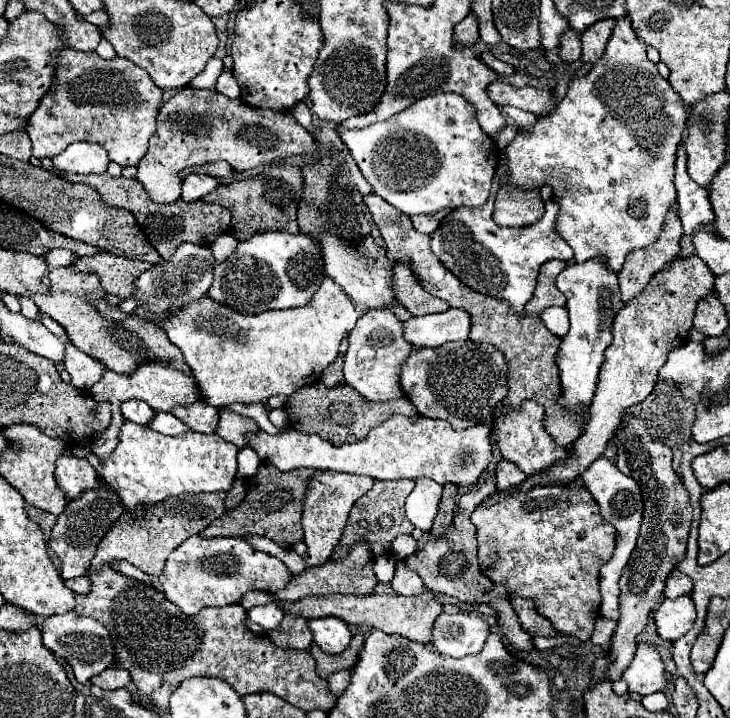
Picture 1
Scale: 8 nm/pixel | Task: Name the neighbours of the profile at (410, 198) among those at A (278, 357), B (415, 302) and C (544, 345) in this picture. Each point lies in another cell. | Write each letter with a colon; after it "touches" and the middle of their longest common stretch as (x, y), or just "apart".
A: apart
B: apart
C: touches (391, 204)

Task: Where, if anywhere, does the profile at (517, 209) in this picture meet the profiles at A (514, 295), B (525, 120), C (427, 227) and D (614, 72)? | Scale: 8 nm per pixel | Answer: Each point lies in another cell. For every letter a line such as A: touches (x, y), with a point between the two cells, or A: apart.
A: touches (524, 225)
B: apart
C: apart
D: touches (520, 189)

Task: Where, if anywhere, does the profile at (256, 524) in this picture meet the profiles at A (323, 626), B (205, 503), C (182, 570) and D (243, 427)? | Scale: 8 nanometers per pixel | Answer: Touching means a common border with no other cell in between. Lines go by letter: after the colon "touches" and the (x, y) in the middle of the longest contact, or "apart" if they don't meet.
A: apart
B: touches (213, 522)
C: touches (221, 536)
D: apart

